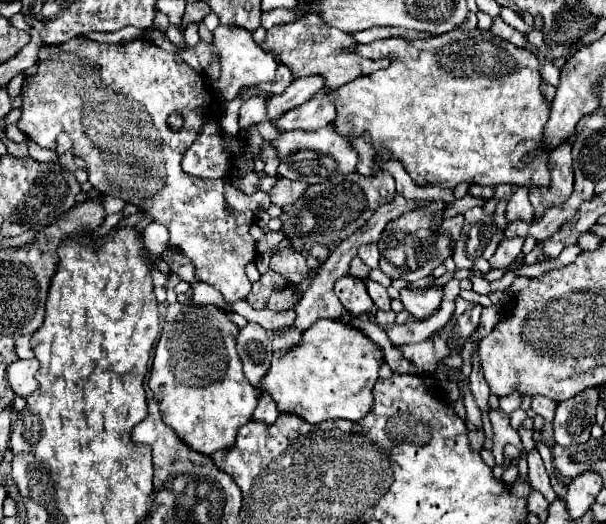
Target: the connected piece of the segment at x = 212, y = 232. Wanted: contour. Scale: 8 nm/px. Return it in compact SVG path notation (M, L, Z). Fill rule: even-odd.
M79 36L39 50L37 72L23 82L21 98L21 118L17 122L19 130L39 146L51 150L55 148L57 134L67 132L73 140L73 154L87 162L89 182L93 188L105 196L115 196L139 206L139 210L149 212L155 222L167 226L171 232L169 244L193 260L197 282L217 288L229 304L243 300L251 292L245 266L257 256L255 238L249 234L253 214L227 214L223 180L203 180L181 170L183 154L197 138L205 118L213 116L211 104L215 102L215 96L211 90L207 92L205 78L197 70L145 38L135 38L127 44L99 44ZM171 114L179 114L183 118L179 132L173 132L167 126L167 118Z

